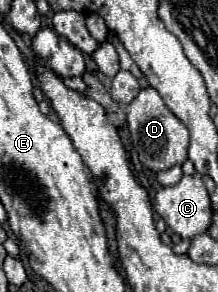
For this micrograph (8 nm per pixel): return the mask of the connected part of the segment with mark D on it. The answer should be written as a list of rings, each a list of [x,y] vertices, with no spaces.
[[[145,88],[137,98],[127,106],[127,124],[131,132],[131,142],[139,154],[139,160],[145,168],[153,172],[167,170],[171,166],[181,166],[187,160],[189,148],[189,130],[185,124],[163,104],[161,96],[153,88]]]

